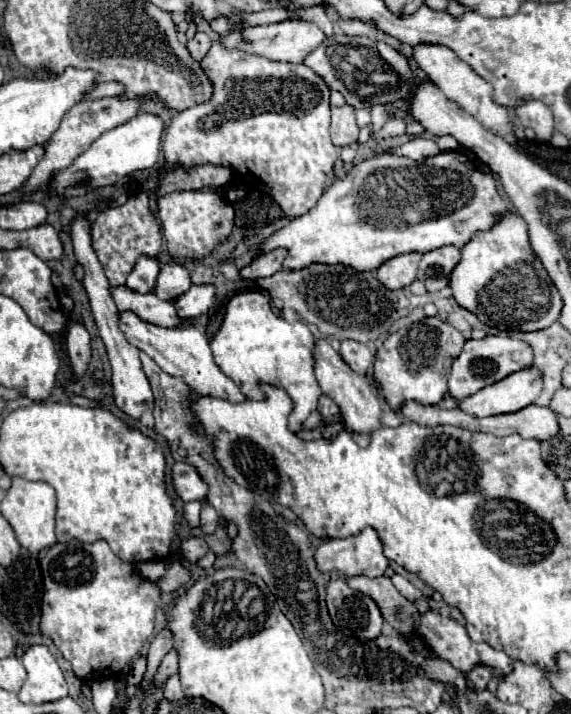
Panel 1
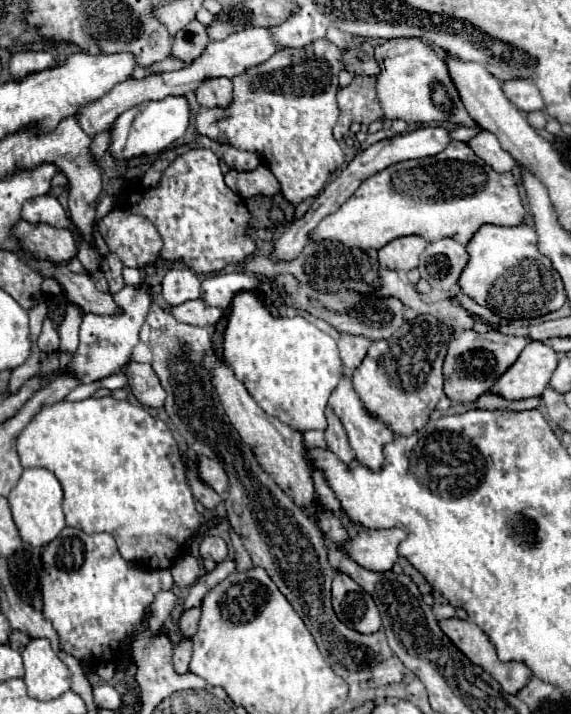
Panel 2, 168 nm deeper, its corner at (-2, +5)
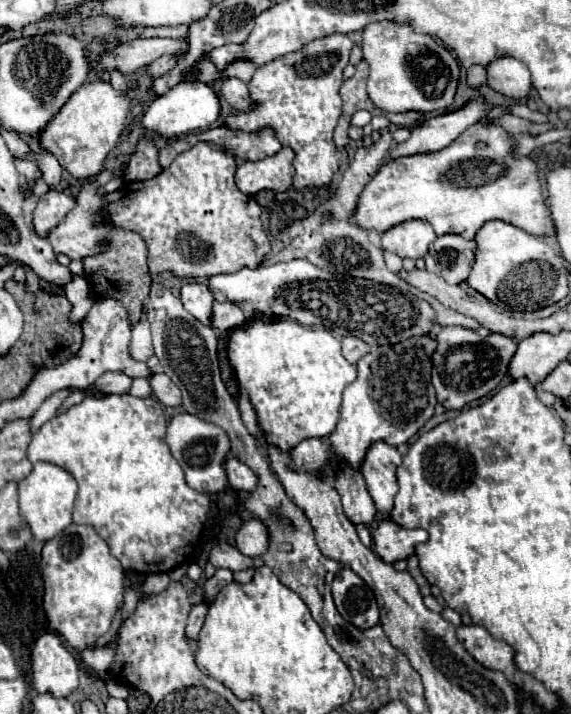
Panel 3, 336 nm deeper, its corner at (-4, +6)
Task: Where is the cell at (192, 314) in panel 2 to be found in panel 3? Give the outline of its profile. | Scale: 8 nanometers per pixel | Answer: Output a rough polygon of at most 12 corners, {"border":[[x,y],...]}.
{"border":[[217,302],[213,328],[221,332],[247,324],[237,304]]}

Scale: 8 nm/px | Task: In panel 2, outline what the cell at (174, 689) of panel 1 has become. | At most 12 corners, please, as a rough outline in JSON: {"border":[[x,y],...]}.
{"border":[[181,639],[173,651],[177,673],[187,671],[191,641]]}

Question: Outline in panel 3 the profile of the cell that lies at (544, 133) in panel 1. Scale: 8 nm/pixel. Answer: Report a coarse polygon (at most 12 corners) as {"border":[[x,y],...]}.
{"border":[[513,56],[485,66],[489,86],[507,98],[525,100],[529,68]]}

